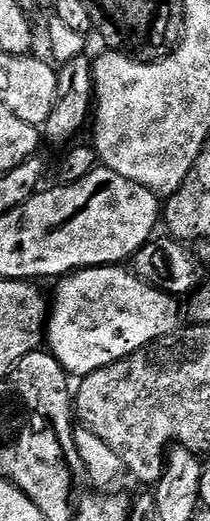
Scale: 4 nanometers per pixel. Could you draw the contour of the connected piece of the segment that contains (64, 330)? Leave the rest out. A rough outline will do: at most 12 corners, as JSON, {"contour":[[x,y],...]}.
{"contour":[[121,265],[60,278],[47,349],[74,378],[178,332]]}

